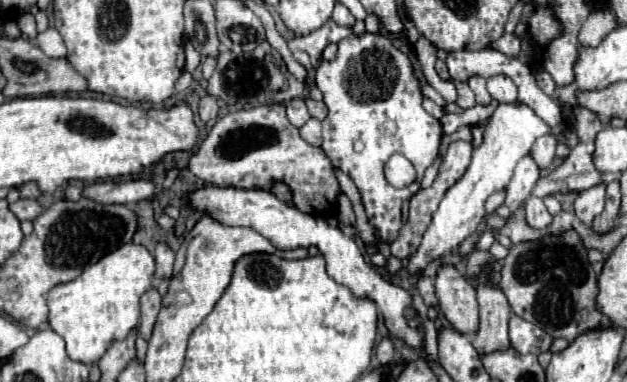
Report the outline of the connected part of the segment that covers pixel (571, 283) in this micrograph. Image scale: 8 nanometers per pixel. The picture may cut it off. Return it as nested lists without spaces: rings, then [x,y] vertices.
[[[573,230],[561,236],[545,236],[535,242],[513,246],[503,260],[499,286],[507,296],[511,310],[527,322],[541,326],[551,338],[573,340],[587,330],[609,326],[607,316],[601,314],[595,302],[597,274],[587,260],[587,250]]]

